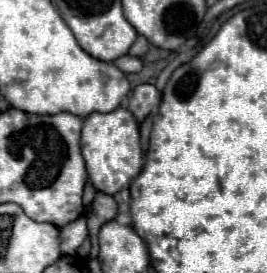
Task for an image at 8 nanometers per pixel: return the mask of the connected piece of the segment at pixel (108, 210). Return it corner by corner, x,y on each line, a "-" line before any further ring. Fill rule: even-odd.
96,193
96,199
86,215
88,221
88,231
90,231
90,241
92,241
92,257
98,255
98,231
106,221
112,221
118,213
116,201
112,195
104,195
104,193

